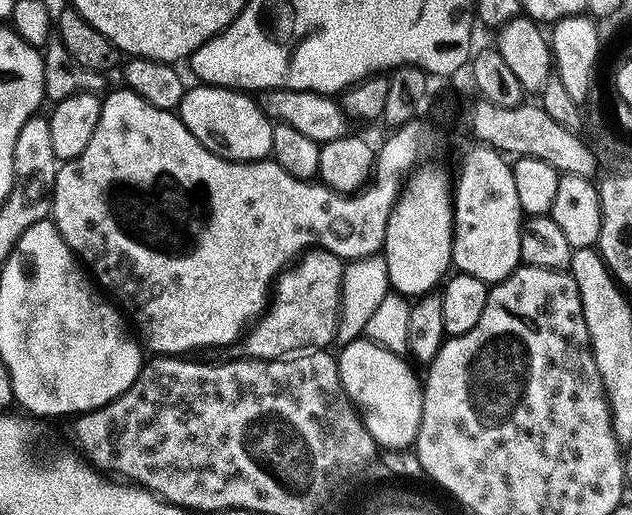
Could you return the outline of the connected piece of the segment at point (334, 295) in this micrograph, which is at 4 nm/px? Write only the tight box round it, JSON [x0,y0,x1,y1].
[244,250,346,360]

